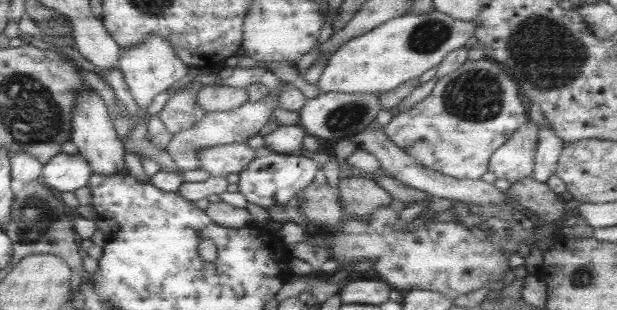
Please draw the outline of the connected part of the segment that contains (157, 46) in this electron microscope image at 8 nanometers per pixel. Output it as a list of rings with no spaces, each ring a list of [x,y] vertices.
[[[150,38],[140,46],[132,46],[124,51],[120,66],[128,86],[130,86],[130,96],[135,99],[140,108],[148,108],[152,100],[164,92],[168,86],[178,82],[180,78],[186,76],[188,65],[177,56],[177,52],[166,42],[164,38]]]

